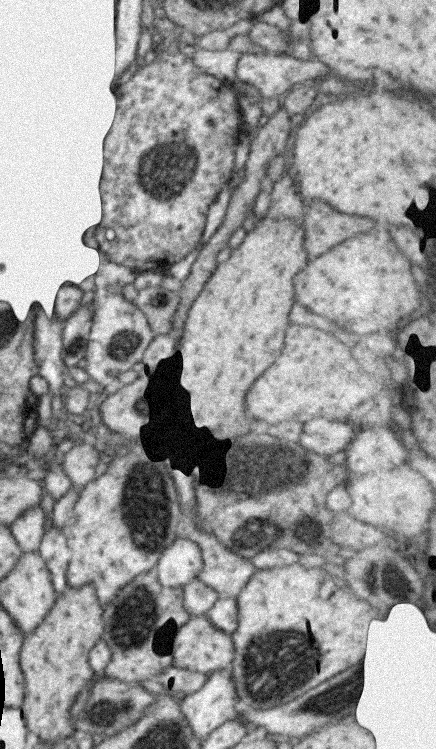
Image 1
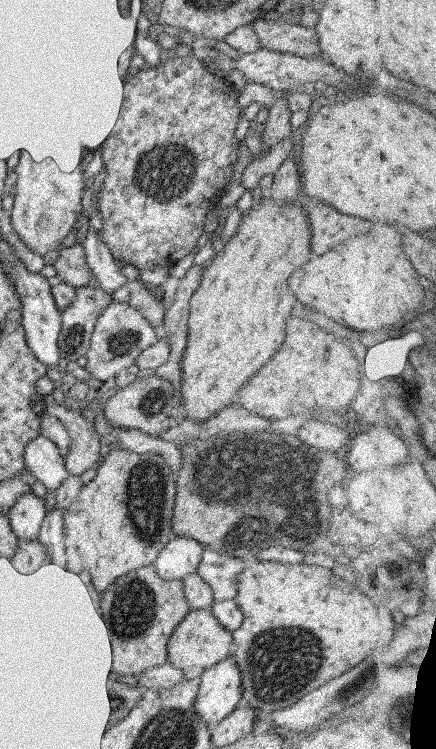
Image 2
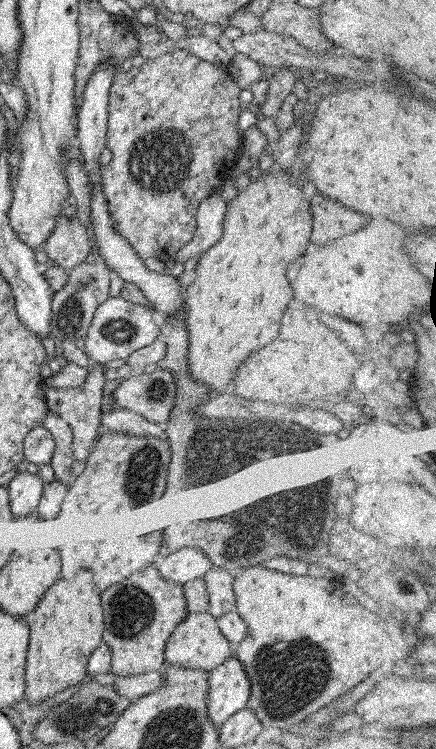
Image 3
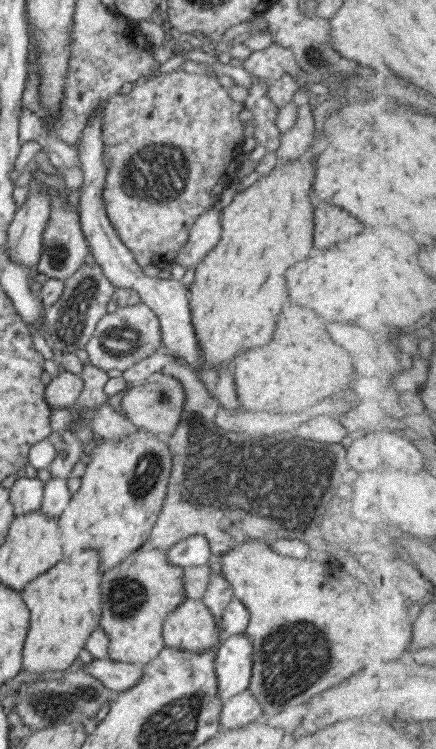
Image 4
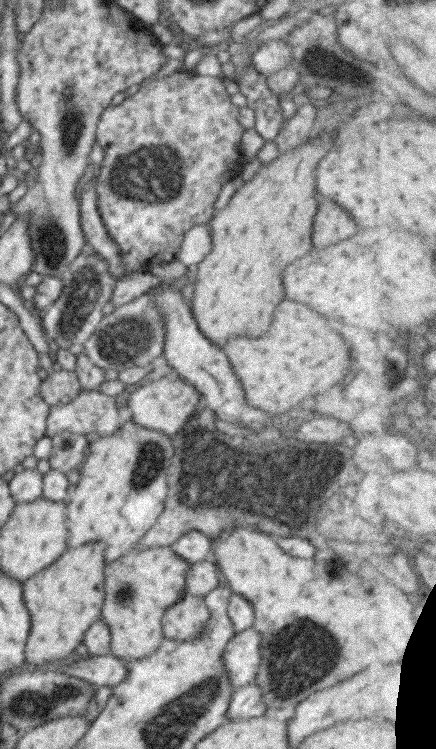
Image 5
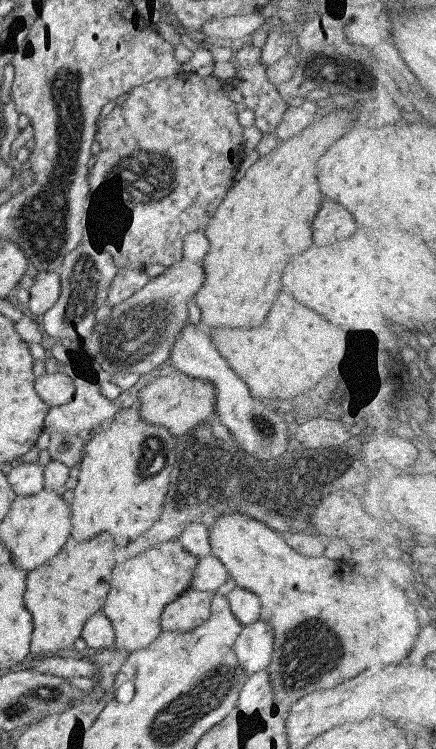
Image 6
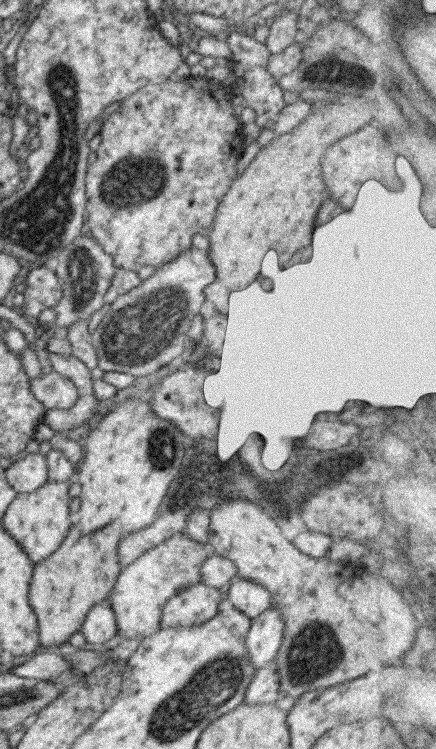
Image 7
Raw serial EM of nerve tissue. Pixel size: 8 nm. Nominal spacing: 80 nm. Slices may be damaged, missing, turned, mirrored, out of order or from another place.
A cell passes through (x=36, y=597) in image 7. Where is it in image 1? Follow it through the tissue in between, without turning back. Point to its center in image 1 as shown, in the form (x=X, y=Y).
(x=54, y=659)

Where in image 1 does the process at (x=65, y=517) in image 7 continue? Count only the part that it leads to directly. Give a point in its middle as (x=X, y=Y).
(x=26, y=593)

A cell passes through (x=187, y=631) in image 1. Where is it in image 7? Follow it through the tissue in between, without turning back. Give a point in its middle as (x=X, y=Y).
(x=195, y=605)

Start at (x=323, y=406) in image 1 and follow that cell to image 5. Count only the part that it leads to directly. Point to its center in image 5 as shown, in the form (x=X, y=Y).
(x=298, y=357)

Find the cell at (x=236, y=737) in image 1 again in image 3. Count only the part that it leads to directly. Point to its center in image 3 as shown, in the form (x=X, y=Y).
(x=245, y=727)

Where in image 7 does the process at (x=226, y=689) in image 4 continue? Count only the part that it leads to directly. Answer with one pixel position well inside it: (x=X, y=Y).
(x=264, y=638)

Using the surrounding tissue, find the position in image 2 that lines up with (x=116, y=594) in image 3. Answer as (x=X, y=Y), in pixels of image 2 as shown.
(x=115, y=584)

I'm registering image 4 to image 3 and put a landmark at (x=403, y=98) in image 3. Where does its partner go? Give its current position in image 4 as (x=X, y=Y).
(x=405, y=108)

